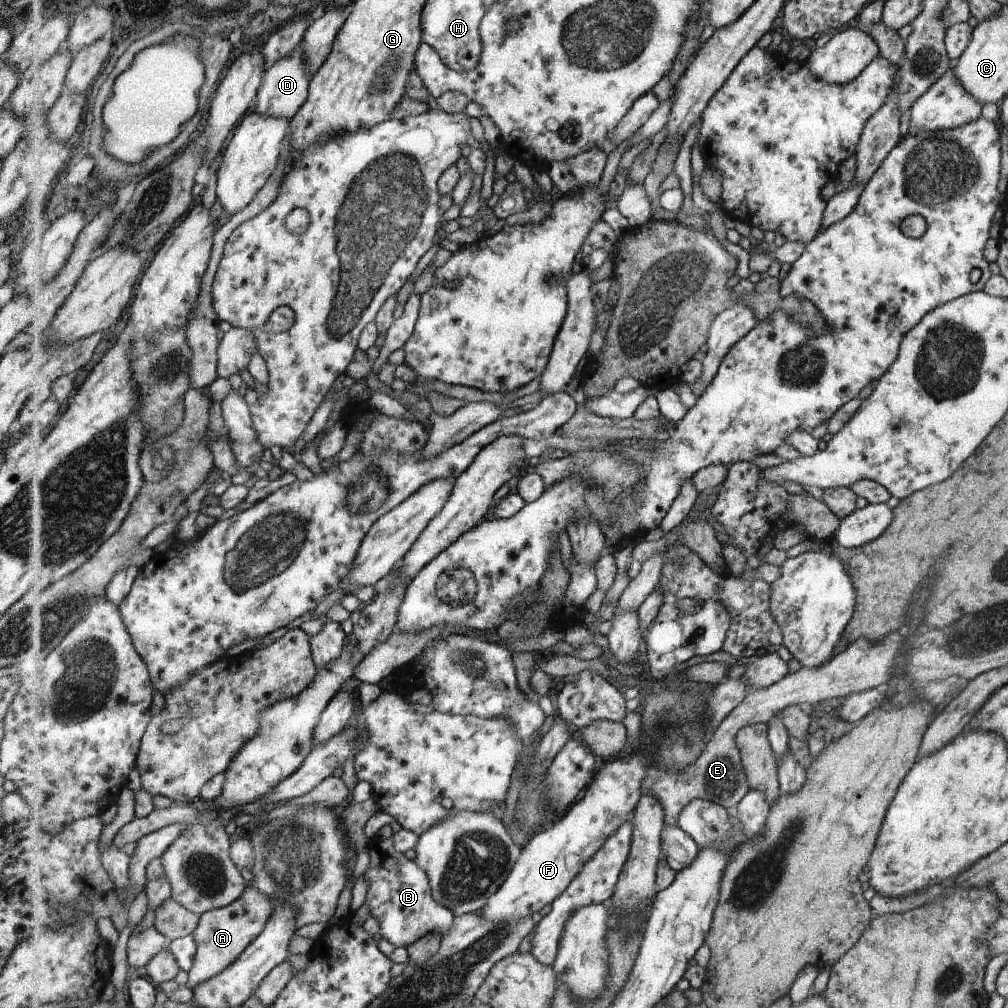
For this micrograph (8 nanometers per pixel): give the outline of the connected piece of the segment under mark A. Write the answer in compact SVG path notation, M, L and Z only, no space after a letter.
M247 886L242 896L229 906L203 913L198 928L192 934L197 941L198 951L194 967L189 972L190 982L187 987L195 990L204 982L225 973L263 932L273 911L273 902L267 895Z

